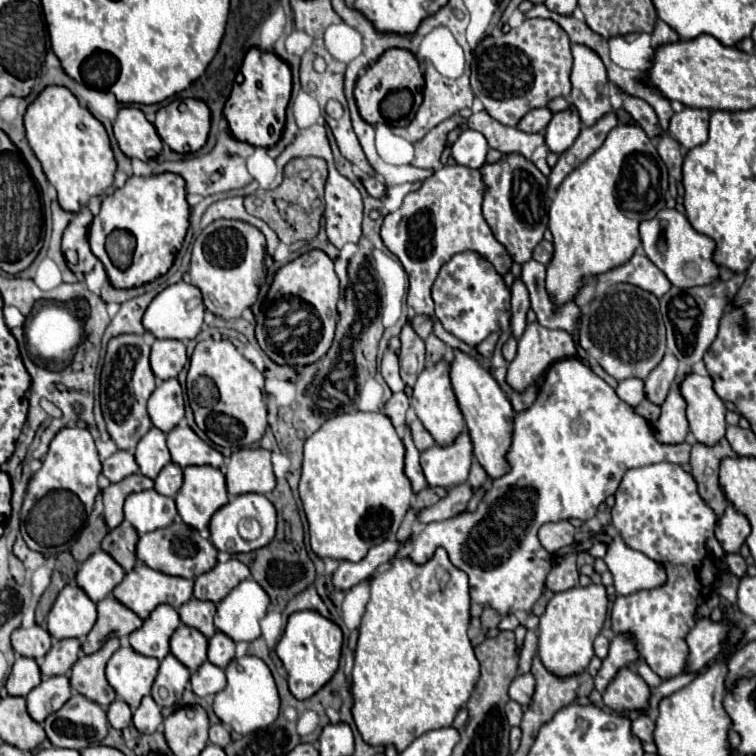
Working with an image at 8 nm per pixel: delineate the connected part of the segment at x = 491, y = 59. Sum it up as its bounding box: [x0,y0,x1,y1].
[470,18,570,126]

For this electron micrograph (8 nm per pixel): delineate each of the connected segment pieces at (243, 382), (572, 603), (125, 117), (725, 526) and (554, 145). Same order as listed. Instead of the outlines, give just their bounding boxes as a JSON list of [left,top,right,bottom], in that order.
[[186,340,269,448],[538,586,606,678],[114,106,162,162],[716,504,750,556],[544,106,582,154]]

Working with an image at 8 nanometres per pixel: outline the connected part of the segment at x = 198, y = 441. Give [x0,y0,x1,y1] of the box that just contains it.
[166,420,224,468]

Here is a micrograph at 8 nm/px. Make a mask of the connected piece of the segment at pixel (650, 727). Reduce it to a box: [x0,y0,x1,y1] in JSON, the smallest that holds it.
[632,714,654,742]

